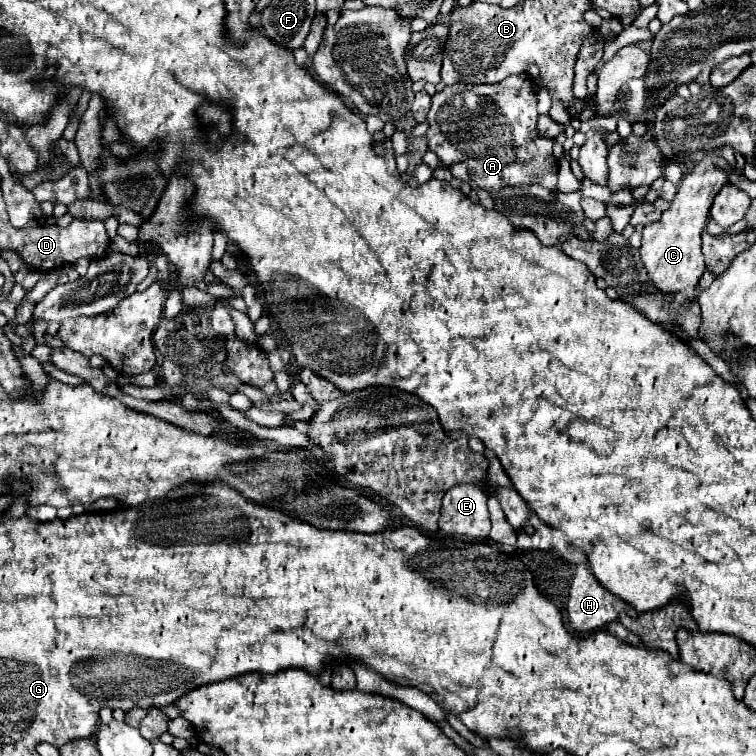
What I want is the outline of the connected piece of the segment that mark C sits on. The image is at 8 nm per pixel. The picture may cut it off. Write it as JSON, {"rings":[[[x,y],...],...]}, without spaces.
{"rings":[[[701,159],[693,163],[693,169],[683,177],[671,207],[661,213],[657,223],[643,227],[641,259],[649,271],[649,279],[657,289],[665,293],[685,291],[695,297],[695,285],[705,271],[705,259],[701,253],[701,233],[709,221],[709,207],[717,191],[727,183],[729,171],[715,167],[713,159]]]}

